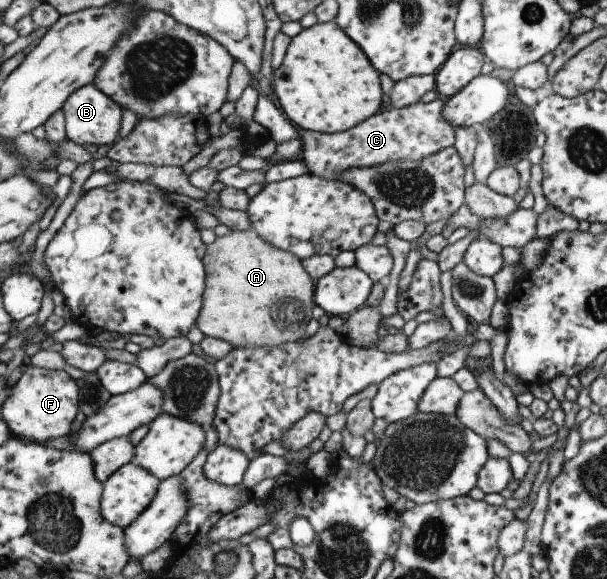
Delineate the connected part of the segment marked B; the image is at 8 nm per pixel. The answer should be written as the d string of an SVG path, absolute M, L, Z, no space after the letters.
M89 83L73 93L62 108L66 116L68 139L91 150L98 146L111 148L122 134L124 109L95 83Z

